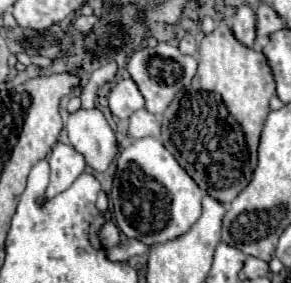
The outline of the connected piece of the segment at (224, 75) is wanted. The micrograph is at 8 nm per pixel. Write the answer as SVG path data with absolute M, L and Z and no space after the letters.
M221 20L219 26L211 34L205 34L199 44L199 68L191 80L191 86L185 90L185 102L177 102L175 108L169 104L165 110L161 140L203 192L209 192L213 198L229 204L249 184L257 166L259 136L269 114L269 98L273 94L275 80L269 72L265 54L245 48L233 36L227 22Z

